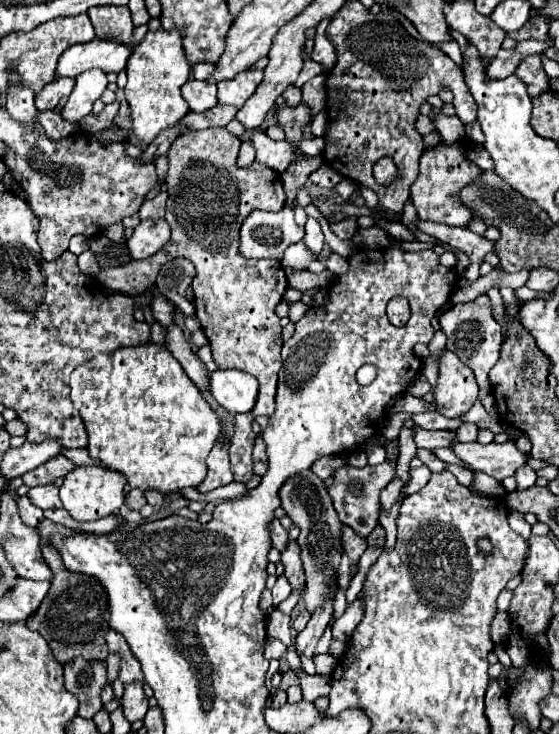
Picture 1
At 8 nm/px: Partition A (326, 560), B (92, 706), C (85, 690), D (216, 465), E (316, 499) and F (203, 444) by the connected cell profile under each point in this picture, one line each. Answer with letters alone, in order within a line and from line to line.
A E
B C
D
F

